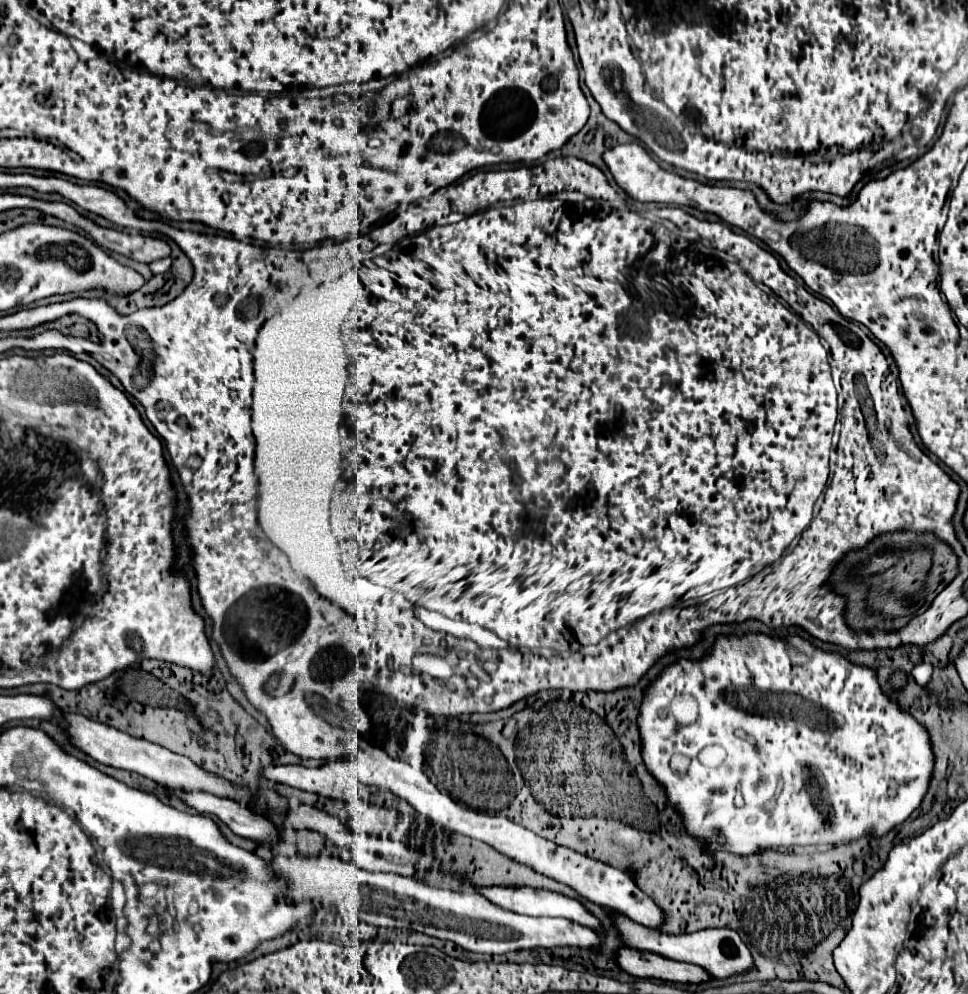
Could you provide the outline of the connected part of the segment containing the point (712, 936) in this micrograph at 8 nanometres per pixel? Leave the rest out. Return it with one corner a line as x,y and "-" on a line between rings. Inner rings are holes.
611,912
611,914
613,914
613,922
617,924
619,936
623,938
623,942
627,946
657,952
657,954
673,958
673,960
697,964
697,966
709,970
709,974
713,974
715,978
741,976
741,974
755,968
755,962
753,962
753,956
751,956
749,948
741,942
739,934
735,930
731,930
731,928
717,928
717,930
701,930
697,934
667,936
667,934
661,934
659,930
649,930
645,926
637,926
637,922
629,922
625,916
621,916
617,912

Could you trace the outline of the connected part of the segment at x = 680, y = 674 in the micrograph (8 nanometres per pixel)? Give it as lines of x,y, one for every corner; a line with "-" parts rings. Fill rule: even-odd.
747,634
745,638
719,636
713,652
707,658
703,658
699,662
679,660
679,662
667,666
645,694
645,702
641,704
639,732
641,732
641,740
643,740
643,762
649,768
649,772
659,780
659,784
665,786
669,800
675,804
675,808
679,810
679,814
685,820
689,834
707,842
711,850
729,850
731,854
737,854
737,856
757,854
759,848
773,848
779,844
783,844
783,846
791,846
791,844
809,846
809,844
829,844
829,842
845,844
845,842
857,840
865,834
875,834
875,836
887,834
897,822
903,822
905,818
909,818
909,814
921,804
921,798
923,798
925,790
929,788
929,778
933,772
933,752
931,752
931,742
929,742
927,730
911,714
901,712
901,708
893,700
889,700
889,696
885,696
881,692
875,672
871,668
851,664
837,652
817,650
811,642
807,642
799,636
789,636
785,642
779,638
763,636
763,634
759,634
759,636
-
677,694
691,694
699,702
699,718
689,726
679,726
671,714
669,704
-
711,744
721,746
725,750
725,760
717,768
709,768
709,766
701,764
697,758
697,754
705,746
711,746
-
677,754
687,756
691,760
685,774
677,774
675,768
671,766
671,758
-
813,782
815,782
815,786
819,786
819,792
809,792
809,786
813,786

